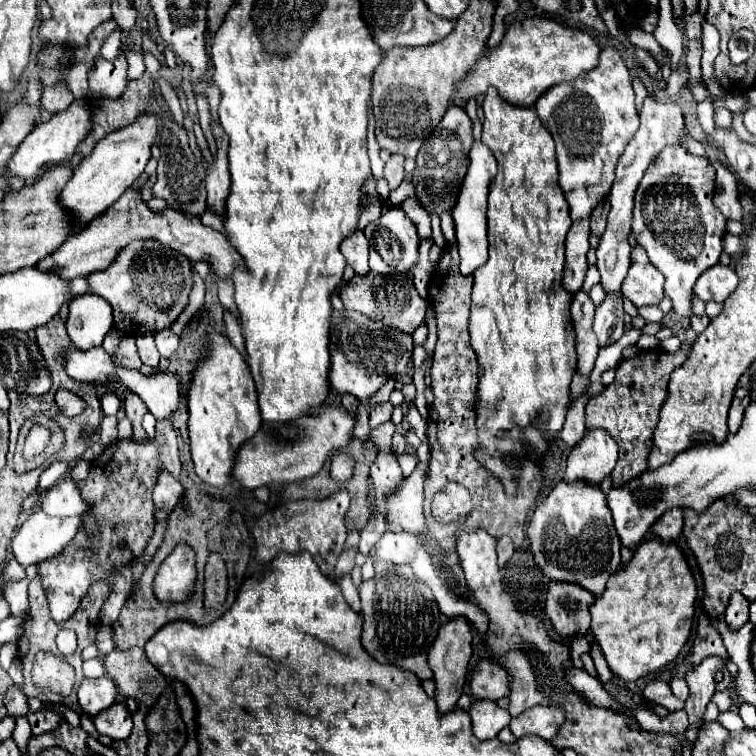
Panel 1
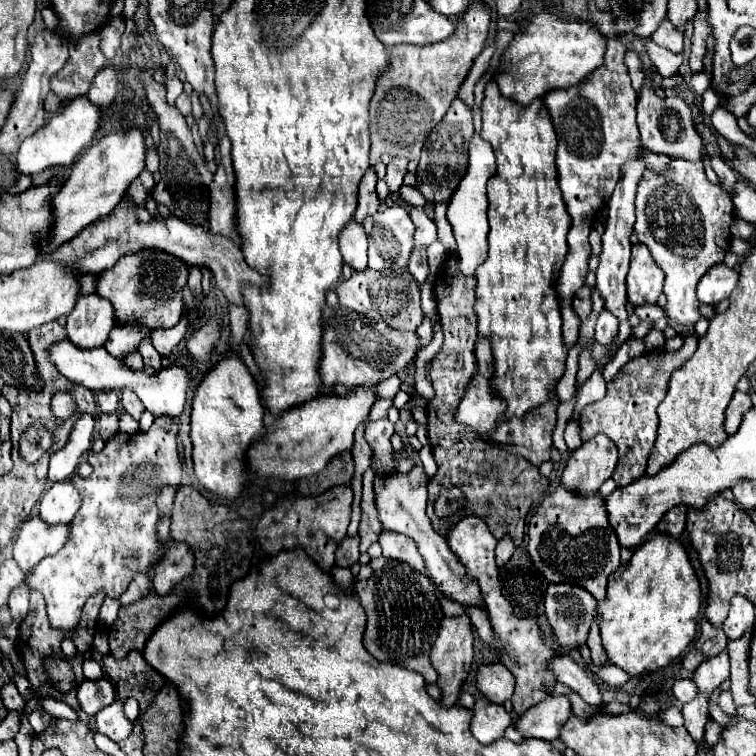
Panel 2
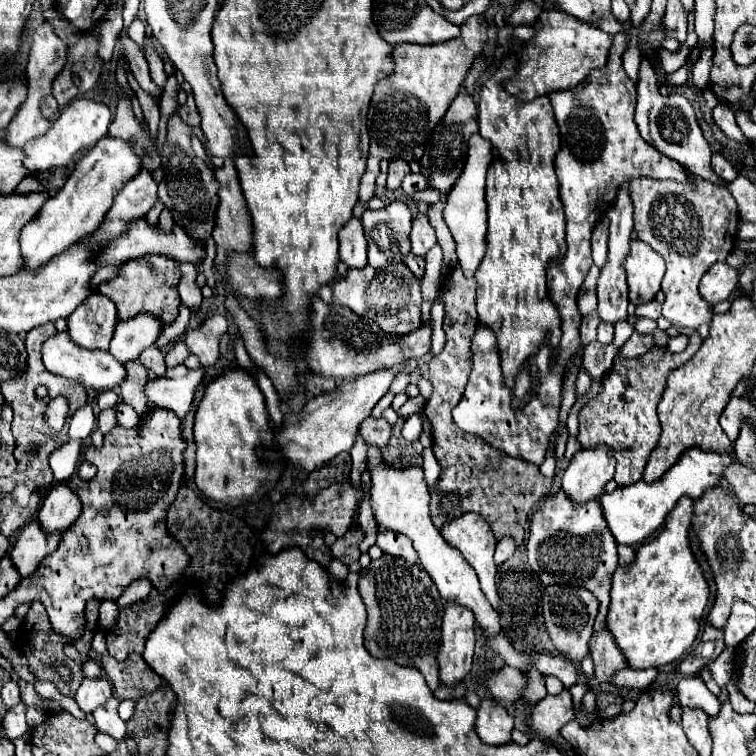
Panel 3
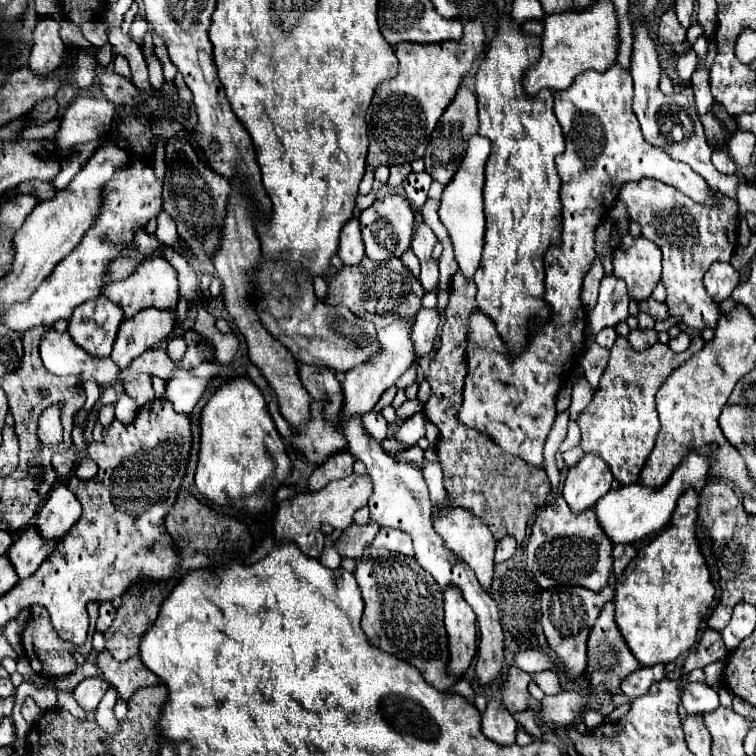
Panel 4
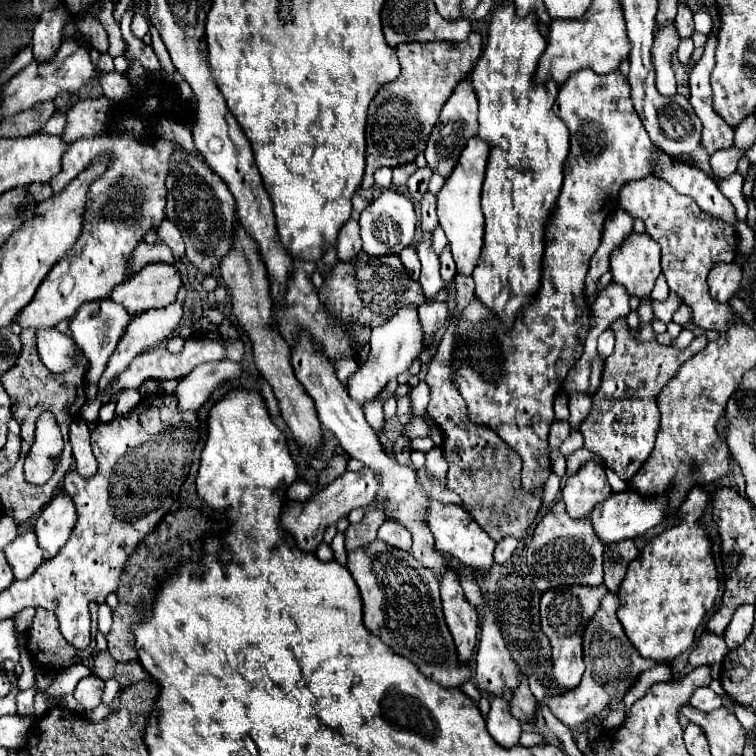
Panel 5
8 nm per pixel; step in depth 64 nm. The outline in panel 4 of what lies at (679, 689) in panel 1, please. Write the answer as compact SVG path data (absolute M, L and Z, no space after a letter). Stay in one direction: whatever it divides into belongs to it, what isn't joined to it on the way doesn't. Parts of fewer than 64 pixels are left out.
M690 682L682 690L682 706L686 708L688 714L706 714L714 712L718 708L718 702L714 702L714 696L718 696L716 690L702 682Z

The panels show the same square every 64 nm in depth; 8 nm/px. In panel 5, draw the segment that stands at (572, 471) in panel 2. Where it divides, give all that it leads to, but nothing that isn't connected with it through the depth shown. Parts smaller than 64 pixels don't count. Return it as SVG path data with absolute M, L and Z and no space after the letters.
M588 460L576 474L566 480L562 498L572 518L586 518L600 500L610 496L610 492L612 488L608 484L604 464Z

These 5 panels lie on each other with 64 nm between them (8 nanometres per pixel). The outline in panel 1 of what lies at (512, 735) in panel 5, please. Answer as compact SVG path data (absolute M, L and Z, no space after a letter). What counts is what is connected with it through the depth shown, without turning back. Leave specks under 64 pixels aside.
M476 700L470 708L474 736L478 740L490 740L496 738L498 732L510 724L508 710L500 708L492 700Z

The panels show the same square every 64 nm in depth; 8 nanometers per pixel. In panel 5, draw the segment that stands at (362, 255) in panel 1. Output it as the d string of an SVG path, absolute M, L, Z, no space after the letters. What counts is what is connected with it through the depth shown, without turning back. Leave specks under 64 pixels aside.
M348 220L340 234L338 234L338 244L336 244L336 250L338 250L338 258L342 262L350 262L354 256L360 254L362 250L362 240L360 240L360 226L356 220Z

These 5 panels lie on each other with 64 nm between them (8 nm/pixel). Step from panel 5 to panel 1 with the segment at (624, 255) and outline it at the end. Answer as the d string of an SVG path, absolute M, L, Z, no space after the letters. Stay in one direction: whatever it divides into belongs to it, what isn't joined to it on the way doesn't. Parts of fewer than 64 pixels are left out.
M642 246L632 248L630 270L622 284L624 298L632 300L638 308L648 304L660 304L664 298L664 276L652 266L648 254Z

